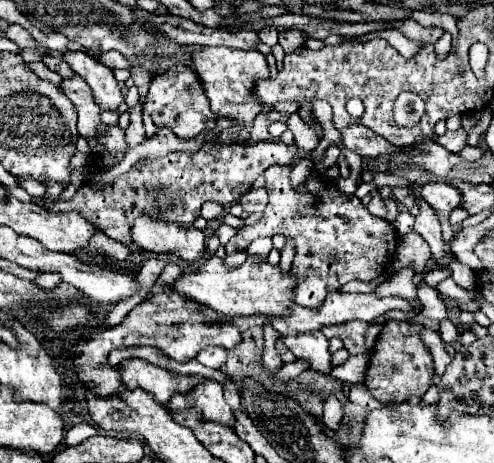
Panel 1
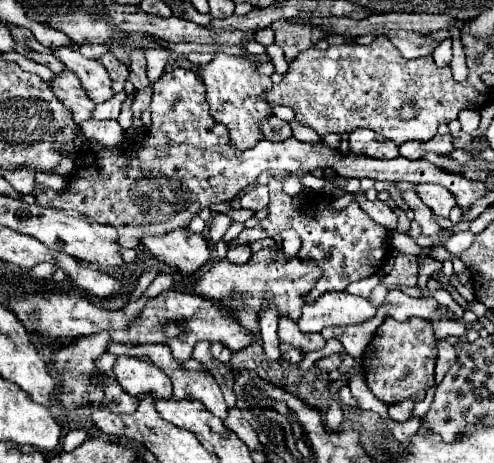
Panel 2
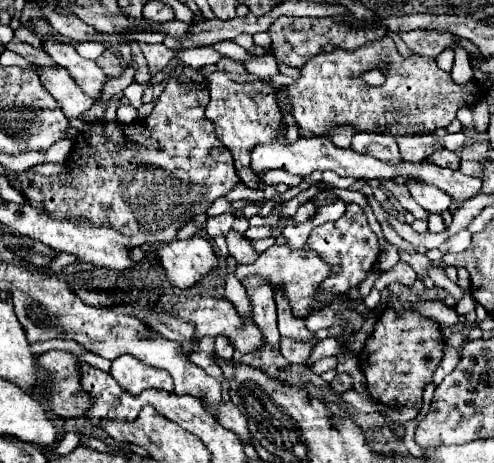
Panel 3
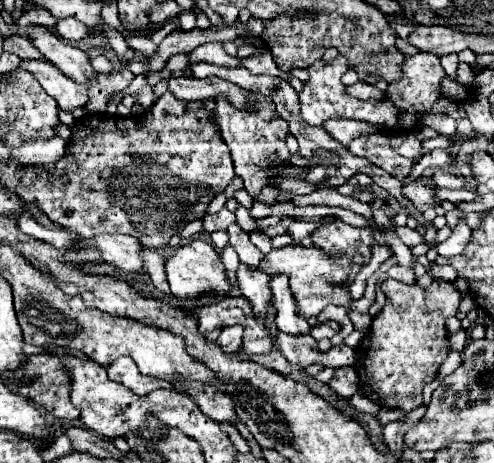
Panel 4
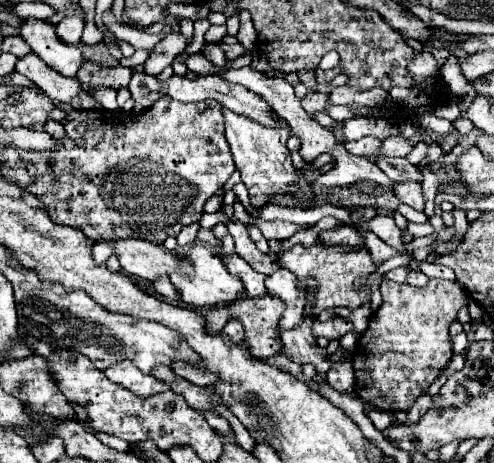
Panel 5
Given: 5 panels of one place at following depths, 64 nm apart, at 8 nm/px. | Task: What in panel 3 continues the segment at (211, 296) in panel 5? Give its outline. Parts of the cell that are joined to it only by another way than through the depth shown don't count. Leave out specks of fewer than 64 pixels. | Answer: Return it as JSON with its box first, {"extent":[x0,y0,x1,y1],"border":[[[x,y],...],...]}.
{"extent":[156,236,220,290],"border":[[[202,236],[158,244],[156,256],[166,272],[168,284],[178,290],[196,286],[206,274],[220,266],[212,244],[206,242]]]}

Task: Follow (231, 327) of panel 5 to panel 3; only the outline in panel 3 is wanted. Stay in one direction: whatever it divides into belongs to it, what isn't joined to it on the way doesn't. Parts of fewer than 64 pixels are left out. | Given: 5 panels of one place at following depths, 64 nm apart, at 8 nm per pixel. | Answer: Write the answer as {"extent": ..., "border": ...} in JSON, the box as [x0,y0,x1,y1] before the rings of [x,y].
{"extent":[216,336,236,360],"border":[[[218,336],[216,338],[216,354],[222,360],[232,360],[234,358],[234,350],[236,348],[232,348],[232,340],[228,340],[228,336]]]}

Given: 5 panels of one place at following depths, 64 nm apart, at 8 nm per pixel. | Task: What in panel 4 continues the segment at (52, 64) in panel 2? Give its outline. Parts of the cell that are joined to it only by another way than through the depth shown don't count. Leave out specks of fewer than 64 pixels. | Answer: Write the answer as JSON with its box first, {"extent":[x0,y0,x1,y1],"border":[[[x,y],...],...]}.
{"extent":[4,34,42,60],"border":[[[16,34],[4,38],[4,50],[20,56],[22,60],[38,60],[38,58],[42,58],[42,54],[32,46],[32,42],[28,38],[16,36]]]}

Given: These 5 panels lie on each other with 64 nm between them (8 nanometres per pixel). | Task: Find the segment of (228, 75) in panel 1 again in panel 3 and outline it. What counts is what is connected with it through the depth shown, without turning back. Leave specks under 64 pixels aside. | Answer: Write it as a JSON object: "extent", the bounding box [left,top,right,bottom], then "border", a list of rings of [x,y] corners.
{"extent":[206,58,286,188],"border":[[[222,58],[216,64],[216,68],[218,70],[210,76],[210,84],[208,84],[210,104],[206,108],[206,116],[208,116],[208,120],[212,120],[216,124],[216,132],[220,136],[222,144],[228,146],[228,150],[232,152],[236,170],[240,172],[240,180],[248,188],[258,188],[262,182],[262,176],[256,176],[252,172],[250,152],[258,144],[270,144],[276,140],[282,142],[284,136],[276,136],[276,128],[286,128],[286,122],[282,120],[282,114],[278,110],[274,90],[268,84],[264,84],[264,82],[248,82],[248,84],[232,82],[228,78],[228,74],[246,74],[246,68],[230,58]]]}

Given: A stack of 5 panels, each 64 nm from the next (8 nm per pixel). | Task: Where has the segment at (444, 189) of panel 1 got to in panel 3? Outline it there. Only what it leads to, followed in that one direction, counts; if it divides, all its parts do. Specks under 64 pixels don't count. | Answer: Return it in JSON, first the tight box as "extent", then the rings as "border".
{"extent":[406,182,452,214],"border":[[[408,182],[406,188],[410,190],[412,198],[422,206],[426,208],[426,212],[432,212],[432,214],[442,214],[448,210],[452,198],[446,194],[446,192],[440,192],[440,188],[436,186],[430,186],[430,184],[420,184],[420,182]]]}

